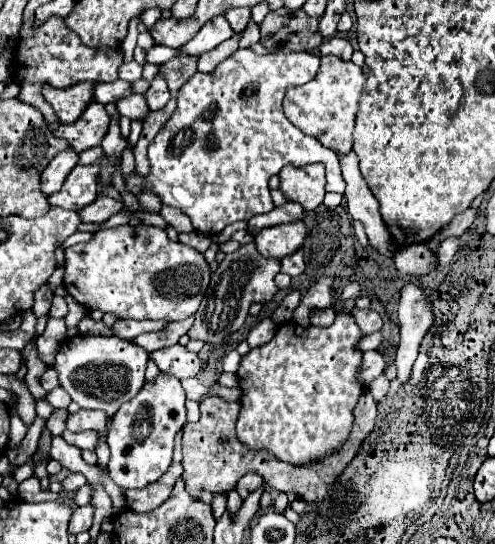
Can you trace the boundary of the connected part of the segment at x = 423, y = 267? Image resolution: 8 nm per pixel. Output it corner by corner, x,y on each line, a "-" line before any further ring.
413,243
395,251
395,265
403,275
425,275
437,267
437,257
425,247
425,243

